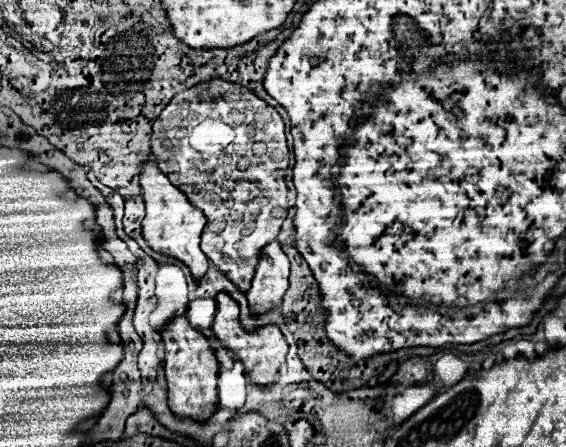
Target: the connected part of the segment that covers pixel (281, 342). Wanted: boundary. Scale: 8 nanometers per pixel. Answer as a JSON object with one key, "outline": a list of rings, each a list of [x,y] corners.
{"outline":[[[220,293],[216,297],[216,305],[218,305],[218,311],[216,311],[216,317],[212,323],[212,331],[220,339],[222,347],[232,351],[236,355],[236,359],[244,365],[244,373],[248,375],[250,383],[254,383],[262,389],[276,383],[276,373],[280,371],[280,365],[286,361],[286,353],[288,353],[288,343],[286,343],[284,335],[280,333],[280,329],[276,325],[268,325],[254,333],[244,333],[238,323],[238,313],[240,313],[238,303],[230,295]]]}

